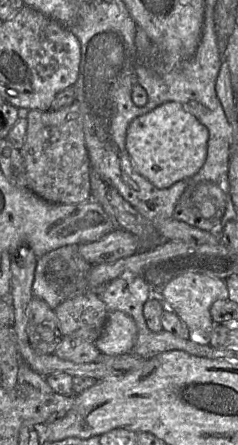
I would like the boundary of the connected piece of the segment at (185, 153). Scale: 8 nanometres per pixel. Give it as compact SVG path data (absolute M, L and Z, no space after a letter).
M166 102L135 118L126 132L126 150L135 170L159 189L193 177L207 156L209 131L181 103Z

